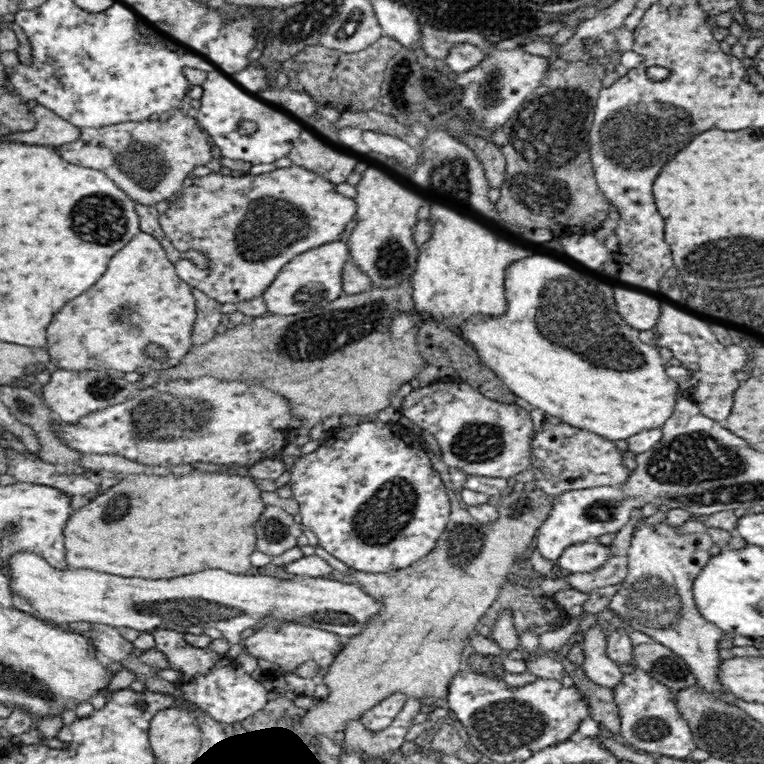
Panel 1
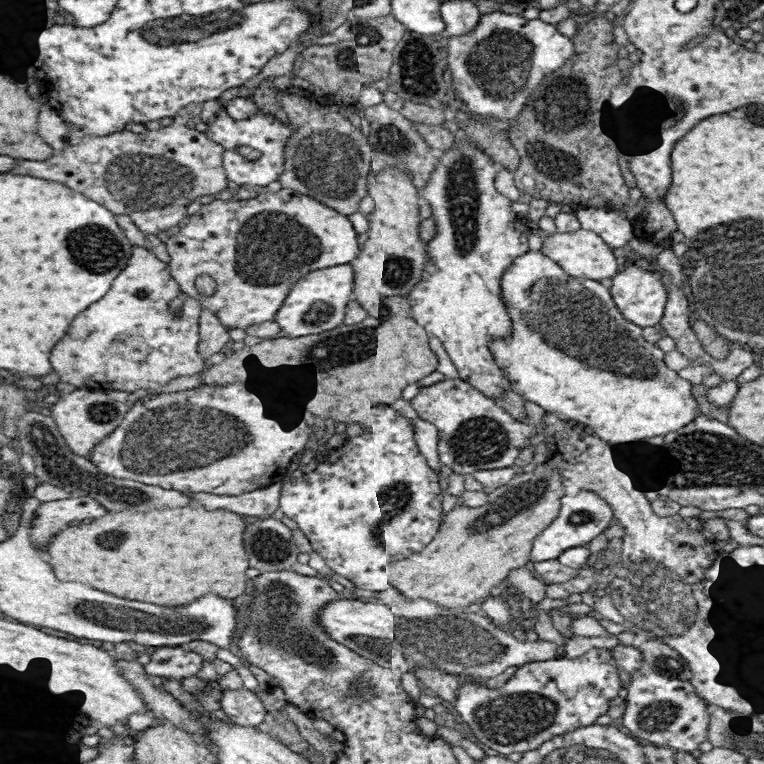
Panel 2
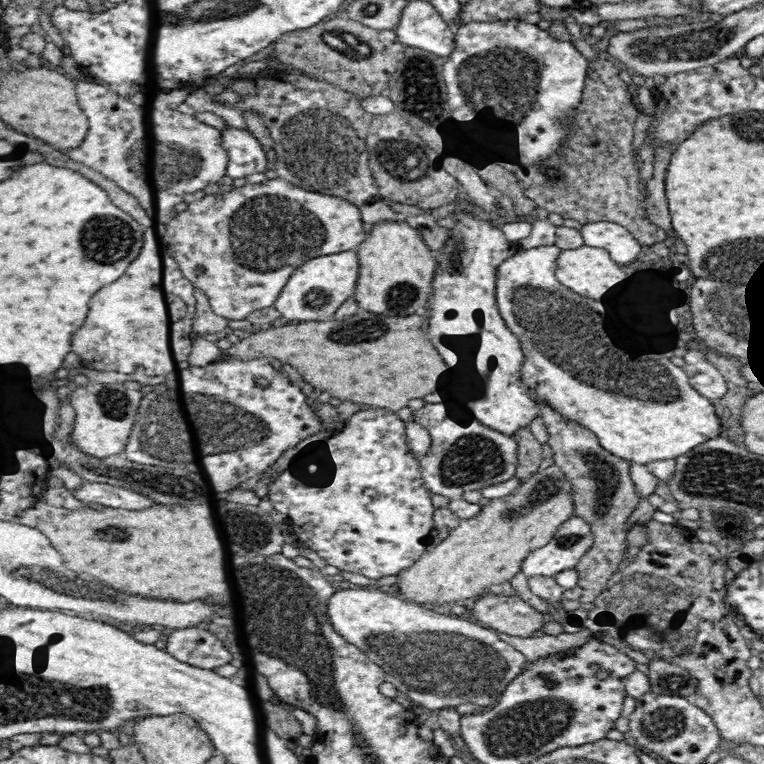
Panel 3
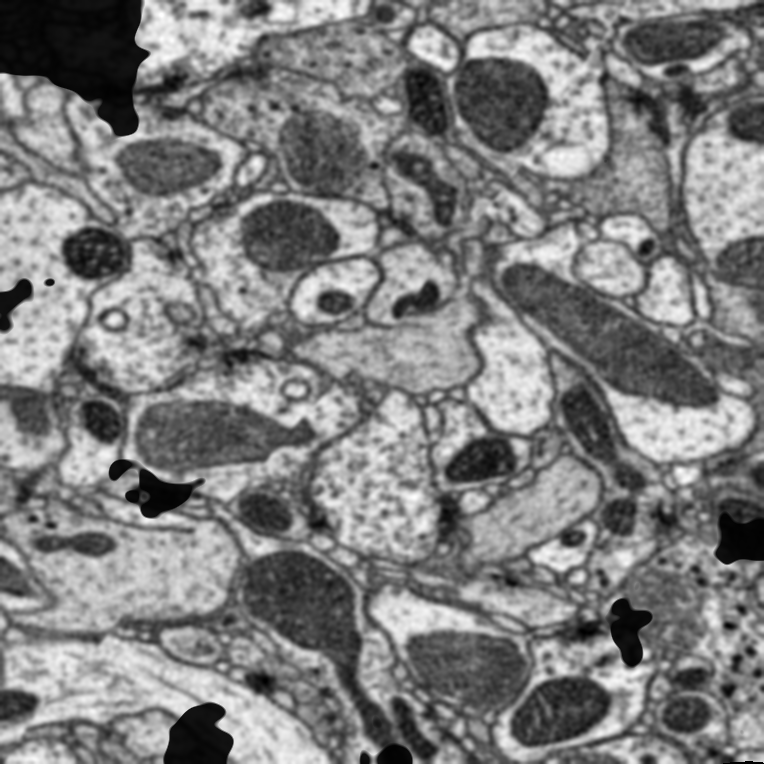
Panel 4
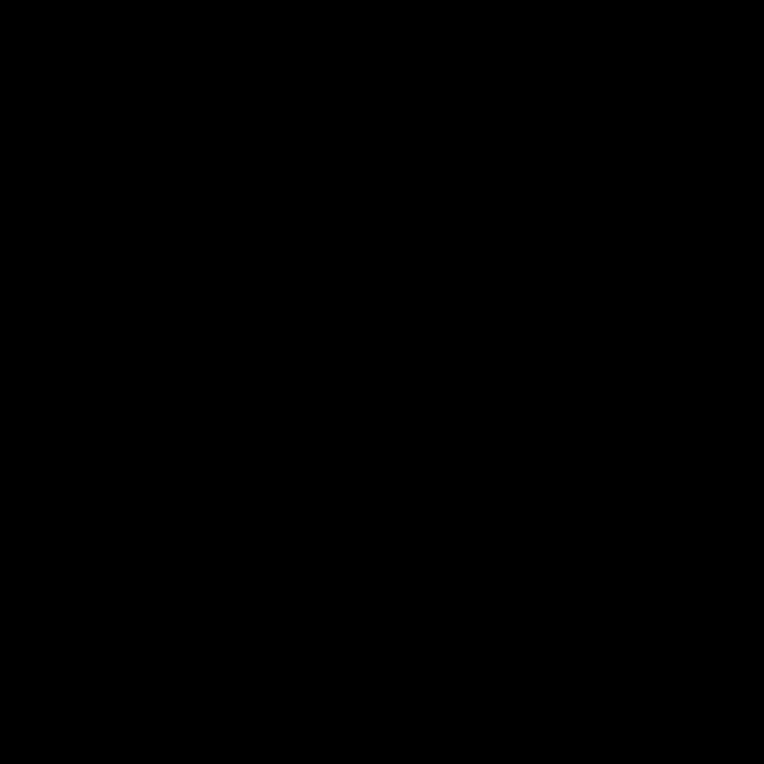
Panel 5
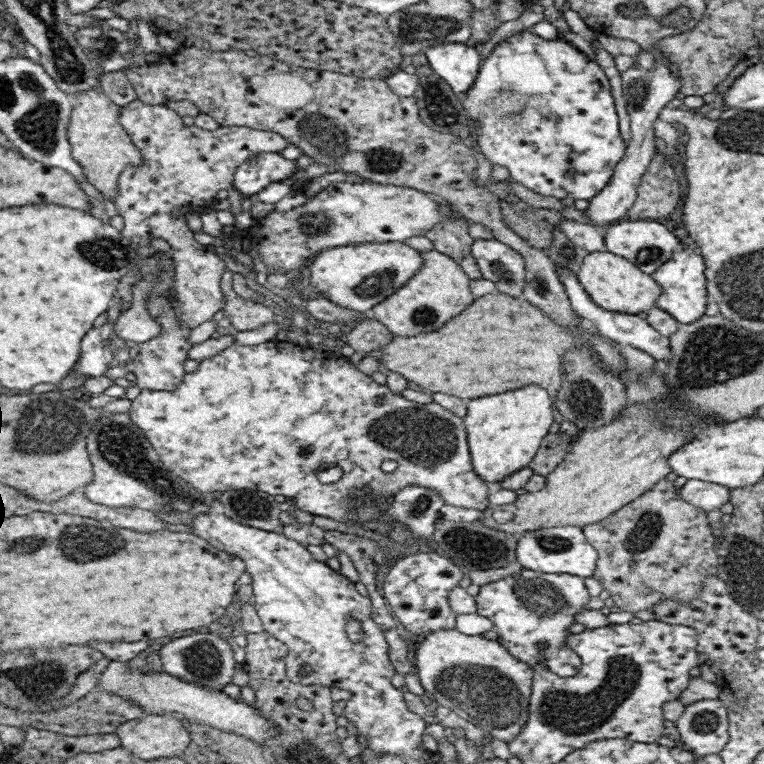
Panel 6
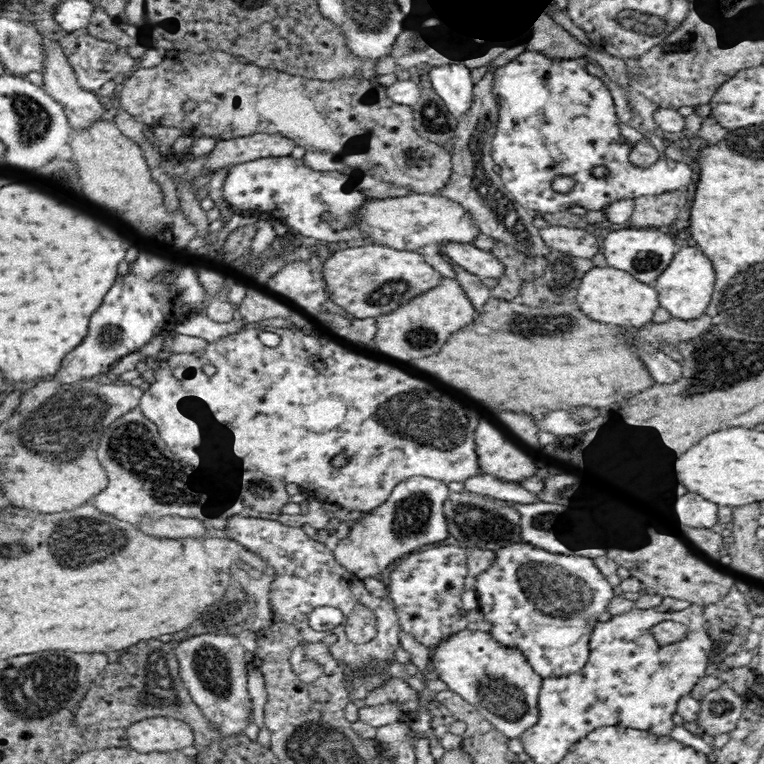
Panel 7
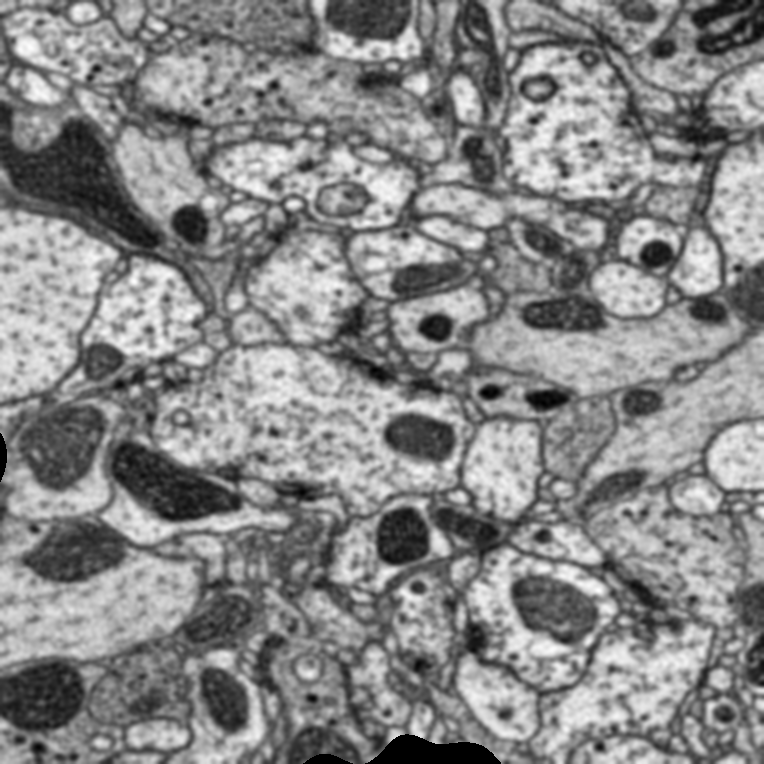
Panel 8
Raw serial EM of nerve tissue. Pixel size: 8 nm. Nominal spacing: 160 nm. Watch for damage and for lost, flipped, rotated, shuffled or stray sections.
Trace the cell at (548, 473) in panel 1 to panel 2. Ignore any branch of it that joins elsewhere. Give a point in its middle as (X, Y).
(655, 591)

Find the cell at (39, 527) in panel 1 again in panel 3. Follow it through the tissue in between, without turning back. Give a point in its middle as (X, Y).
(113, 497)

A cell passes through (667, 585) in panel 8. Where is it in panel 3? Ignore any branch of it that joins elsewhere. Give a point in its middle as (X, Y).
(602, 492)

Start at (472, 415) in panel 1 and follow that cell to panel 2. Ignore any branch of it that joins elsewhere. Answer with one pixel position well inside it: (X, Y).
(474, 433)

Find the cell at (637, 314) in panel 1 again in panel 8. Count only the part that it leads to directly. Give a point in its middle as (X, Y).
(697, 273)

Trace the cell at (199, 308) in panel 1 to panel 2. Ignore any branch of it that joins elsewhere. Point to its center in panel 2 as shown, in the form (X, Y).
(212, 337)

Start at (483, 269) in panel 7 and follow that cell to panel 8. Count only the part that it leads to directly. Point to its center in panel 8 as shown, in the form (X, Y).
(466, 239)

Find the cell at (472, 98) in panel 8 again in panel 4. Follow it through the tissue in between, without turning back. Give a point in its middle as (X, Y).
(428, 43)

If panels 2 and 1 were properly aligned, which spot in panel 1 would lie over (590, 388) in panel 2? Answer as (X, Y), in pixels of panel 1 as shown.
(597, 389)

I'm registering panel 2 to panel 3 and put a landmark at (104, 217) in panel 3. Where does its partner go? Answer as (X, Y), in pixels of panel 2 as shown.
(92, 232)

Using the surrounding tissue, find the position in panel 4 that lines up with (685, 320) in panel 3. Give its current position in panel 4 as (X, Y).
(693, 313)

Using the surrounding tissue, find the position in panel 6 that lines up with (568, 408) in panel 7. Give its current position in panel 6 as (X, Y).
(576, 393)

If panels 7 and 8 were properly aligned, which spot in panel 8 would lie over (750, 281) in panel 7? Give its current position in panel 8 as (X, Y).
(754, 274)

